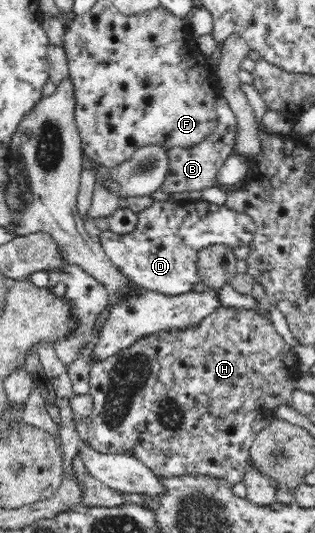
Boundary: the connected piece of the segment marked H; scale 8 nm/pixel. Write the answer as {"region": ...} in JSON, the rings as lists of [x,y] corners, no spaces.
{"region":[[[266,304],[261,310],[219,306],[210,316],[204,317],[199,324],[172,330],[159,330],[157,333],[140,337],[132,346],[117,351],[100,362],[96,362],[89,373],[89,394],[93,396],[93,411],[84,418],[88,429],[88,444],[99,453],[131,455],[140,459],[155,474],[161,477],[179,476],[182,473],[206,474],[221,478],[225,484],[235,485],[243,481],[245,470],[250,459],[250,447],[256,434],[252,424],[259,414],[272,412],[275,407],[291,402],[295,383],[289,378],[288,366],[292,361],[290,346],[277,333]]]}

